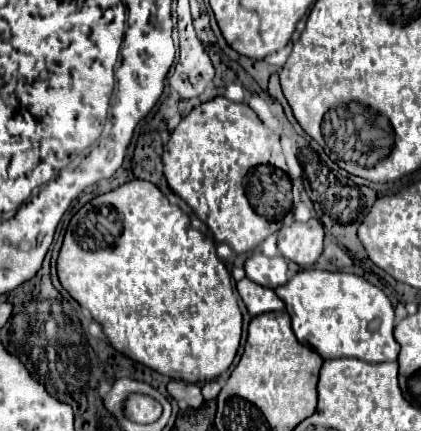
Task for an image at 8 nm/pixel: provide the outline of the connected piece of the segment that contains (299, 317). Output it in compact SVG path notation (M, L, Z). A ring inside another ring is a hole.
M319 269L299 271L275 293L283 299L293 321L299 343L315 349L323 359L355 357L363 361L383 363L395 361L399 343L393 337L393 307L387 295L353 273L331 273Z

